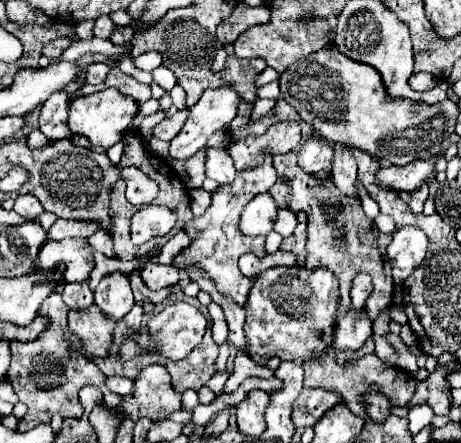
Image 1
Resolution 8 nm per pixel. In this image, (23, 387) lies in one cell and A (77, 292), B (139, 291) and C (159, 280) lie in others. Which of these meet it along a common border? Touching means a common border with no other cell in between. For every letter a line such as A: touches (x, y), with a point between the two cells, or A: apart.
A: touches (63, 300)
B: apart
C: apart

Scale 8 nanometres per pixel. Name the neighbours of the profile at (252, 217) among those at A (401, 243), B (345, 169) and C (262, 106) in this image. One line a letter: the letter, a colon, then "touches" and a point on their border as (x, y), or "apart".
A: apart
B: apart
C: apart

